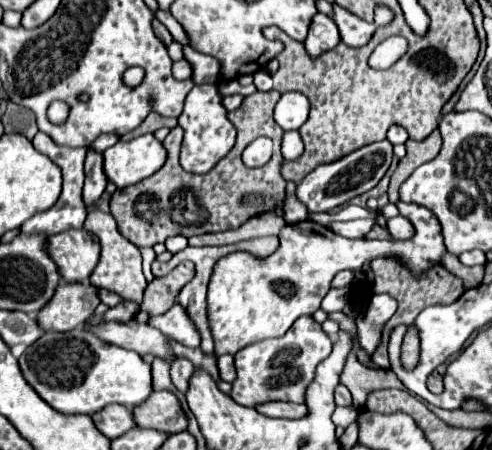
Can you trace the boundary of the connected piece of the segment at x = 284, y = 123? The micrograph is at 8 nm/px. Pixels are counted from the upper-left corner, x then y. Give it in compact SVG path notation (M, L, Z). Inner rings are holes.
M290 91L284 93L276 103L274 119L284 131L300 129L302 123L308 119L308 109L310 109L308 99L298 91Z

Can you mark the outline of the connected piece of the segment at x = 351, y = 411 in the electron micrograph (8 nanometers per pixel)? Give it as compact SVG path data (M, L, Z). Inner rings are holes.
M336 407L334 415L332 415L334 425L340 425L340 427L346 429L350 423L356 421L356 411L358 409L354 409L354 407Z

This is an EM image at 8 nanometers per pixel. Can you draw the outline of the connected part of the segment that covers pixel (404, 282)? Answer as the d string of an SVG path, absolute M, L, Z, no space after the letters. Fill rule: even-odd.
M378 257L378 259L372 261L372 271L376 275L374 285L370 285L372 293L388 293L390 297L394 297L398 301L396 315L388 321L388 327L383 328L380 351L375 351L372 356L372 361L375 364L381 368L389 369L388 341L389 333L392 333L392 329L396 325L412 323L418 317L418 313L422 309L426 309L428 305L448 305L448 303L454 303L464 293L464 287L462 287L462 281L456 275L448 273L442 265L434 265L424 275L416 275L414 277L412 271L408 267L404 267L404 263L400 259L396 259L396 257Z

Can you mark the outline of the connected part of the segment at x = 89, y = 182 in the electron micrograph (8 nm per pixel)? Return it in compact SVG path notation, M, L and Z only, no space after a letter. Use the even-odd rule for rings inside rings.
M88 151L86 155L86 183L84 183L84 203L94 203L106 189L104 157L98 151Z

